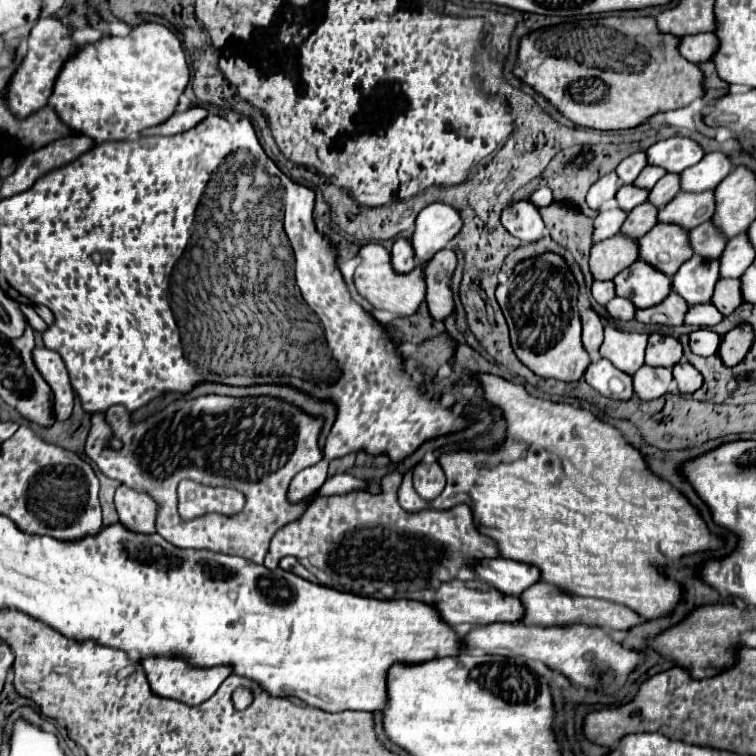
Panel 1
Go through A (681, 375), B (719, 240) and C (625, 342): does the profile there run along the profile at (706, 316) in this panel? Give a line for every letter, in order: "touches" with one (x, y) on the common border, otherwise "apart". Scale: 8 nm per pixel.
A: apart
B: apart
C: apart

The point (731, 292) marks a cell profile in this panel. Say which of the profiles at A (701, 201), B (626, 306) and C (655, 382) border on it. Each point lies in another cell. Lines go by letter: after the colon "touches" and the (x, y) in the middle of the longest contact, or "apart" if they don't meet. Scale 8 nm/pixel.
A: apart
B: apart
C: apart

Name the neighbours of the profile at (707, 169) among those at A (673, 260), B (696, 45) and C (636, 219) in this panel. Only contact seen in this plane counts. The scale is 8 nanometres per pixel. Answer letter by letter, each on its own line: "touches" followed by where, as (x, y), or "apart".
A: apart
B: apart
C: apart

